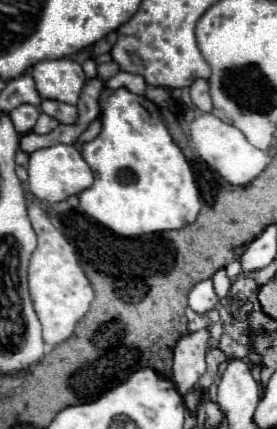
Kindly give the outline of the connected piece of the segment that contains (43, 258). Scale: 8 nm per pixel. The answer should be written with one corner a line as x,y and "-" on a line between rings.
32,204
28,208
28,216
32,222
32,228
38,236
38,246
30,258
30,268
28,268
30,298
32,298
38,318
42,322
44,340
48,344
56,346
72,336
76,322
86,314
86,310
92,302
94,292
82,270
74,243
68,240
57,227
58,220
51,220
40,204

